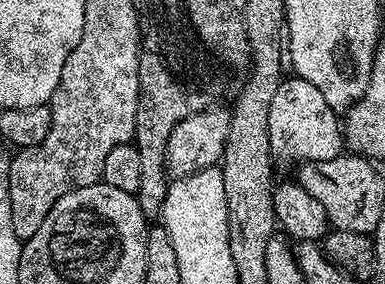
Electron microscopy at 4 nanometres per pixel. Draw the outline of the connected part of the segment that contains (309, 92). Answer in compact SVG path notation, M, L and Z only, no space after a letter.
M286 78L279 85L279 89L275 89L275 97L271 101L271 113L267 113L267 133L269 154L274 160L286 159L287 162L293 163L292 165L331 161L343 151L343 123L338 112L334 111L331 105L327 105L323 93L319 93L319 89L315 89L315 85L311 85L311 81L306 79Z

